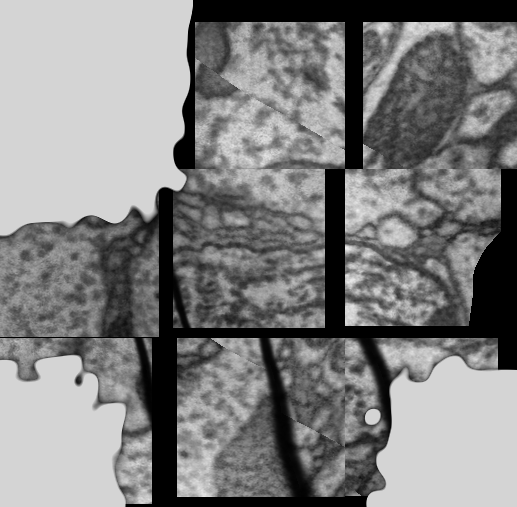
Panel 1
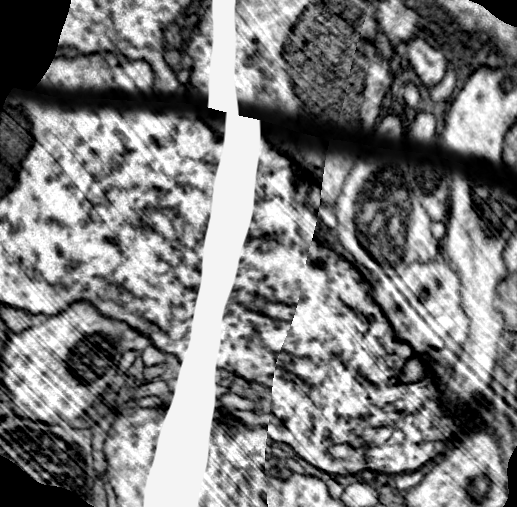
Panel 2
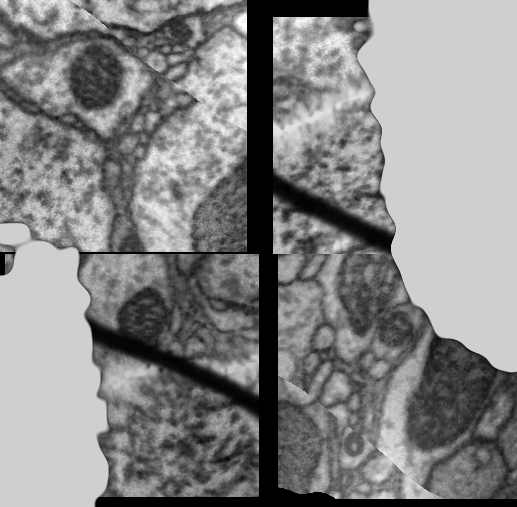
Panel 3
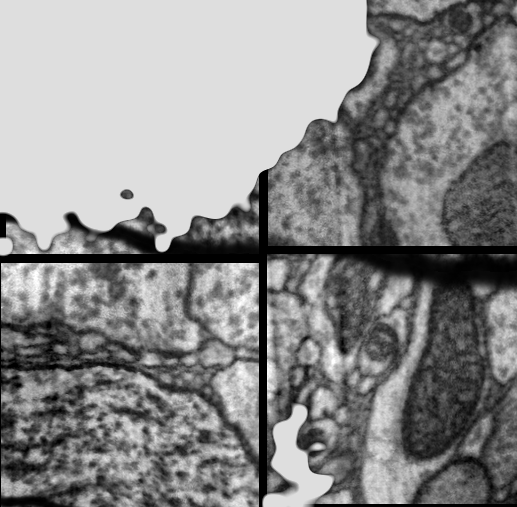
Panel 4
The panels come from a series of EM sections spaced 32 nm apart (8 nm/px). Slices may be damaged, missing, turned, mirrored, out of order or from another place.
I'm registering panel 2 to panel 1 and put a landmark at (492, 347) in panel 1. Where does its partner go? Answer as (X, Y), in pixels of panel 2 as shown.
(355, 362)

